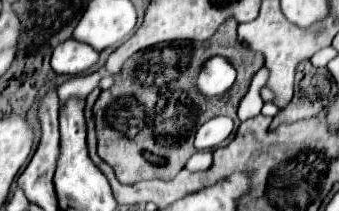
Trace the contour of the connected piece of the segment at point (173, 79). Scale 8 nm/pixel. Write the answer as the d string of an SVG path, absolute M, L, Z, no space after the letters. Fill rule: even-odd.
M228 18L216 34L204 42L178 40L164 42L146 50L140 50L130 60L126 60L122 72L110 90L100 94L94 116L98 134L98 154L108 162L116 178L122 184L134 184L138 180L172 180L186 164L186 160L196 152L194 134L196 130L214 116L230 116L238 122L236 110L240 100L250 88L252 76L262 68L264 56L248 50L236 36L238 22ZM212 54L224 56L236 70L238 78L234 86L224 92L224 96L206 98L196 86L198 66L202 66ZM146 152L162 158L162 164L146 160Z

